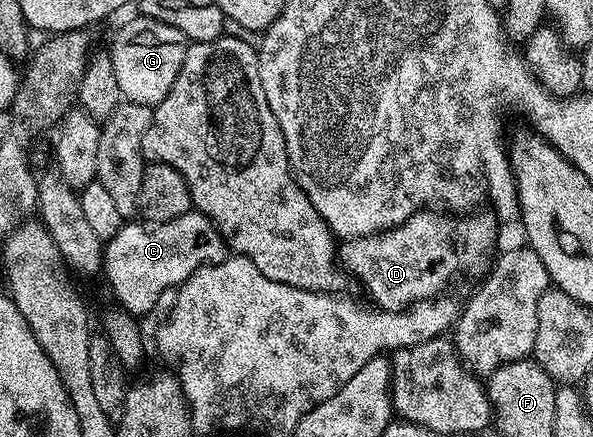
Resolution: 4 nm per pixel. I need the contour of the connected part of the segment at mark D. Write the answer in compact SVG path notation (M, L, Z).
M433 208L423 209L393 230L342 241L340 265L360 285L361 282L365 285L366 292L374 298L372 301L382 310L404 310L414 302L426 302L429 298L444 295L448 291L445 289L460 274L484 271L490 265L498 249L499 219L493 212L477 213L481 212L454 216Z

